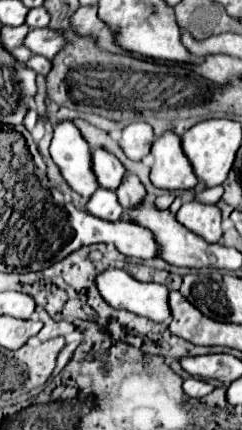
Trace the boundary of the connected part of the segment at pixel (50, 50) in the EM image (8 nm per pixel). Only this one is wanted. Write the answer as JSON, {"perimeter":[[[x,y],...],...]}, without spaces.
{"perimeter":[[[41,28],[41,30],[29,30],[27,40],[23,44],[33,54],[39,54],[39,56],[45,56],[45,58],[53,58],[65,46],[65,40],[63,40],[61,34],[51,32],[47,28]]]}

